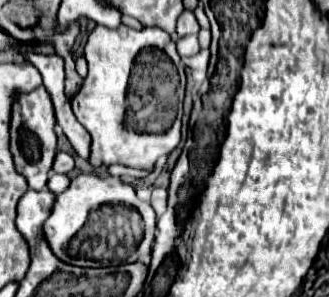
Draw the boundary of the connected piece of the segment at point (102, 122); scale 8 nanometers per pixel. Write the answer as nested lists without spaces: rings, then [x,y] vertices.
[[[97,26],[91,34],[89,40],[85,44],[85,58],[89,62],[89,76],[85,78],[81,90],[77,92],[77,96],[73,98],[73,102],[77,100],[79,110],[75,110],[73,104],[73,112],[77,116],[77,120],[89,130],[91,134],[91,158],[89,162],[93,166],[111,166],[111,164],[123,164],[123,166],[131,166],[131,168],[153,168],[157,158],[161,154],[169,154],[173,148],[177,148],[179,140],[181,140],[181,122],[171,122],[171,128],[163,134],[139,134],[139,132],[129,132],[125,128],[125,94],[127,94],[127,82],[129,82],[129,74],[135,62],[135,56],[145,50],[145,48],[157,48],[165,54],[169,54],[169,58],[175,62],[175,66],[181,68],[179,64],[179,56],[175,50],[175,42],[171,40],[171,36],[159,28],[144,27],[142,30],[131,30],[127,26],[119,26],[115,30],[105,28],[105,26]]]

